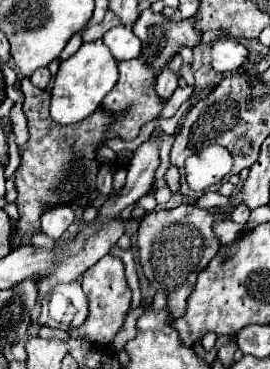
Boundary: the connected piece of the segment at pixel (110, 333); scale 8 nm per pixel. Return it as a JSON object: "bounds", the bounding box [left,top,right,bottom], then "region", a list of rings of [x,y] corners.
{"bounds":[69,254,131,346],"region":[[[111,254],[103,256],[95,266],[91,266],[81,280],[83,292],[89,296],[89,316],[83,326],[71,328],[69,336],[73,338],[89,338],[97,346],[109,346],[117,330],[121,330],[123,320],[127,316],[129,304],[131,304],[131,290],[125,280],[125,268],[123,262]]]}

